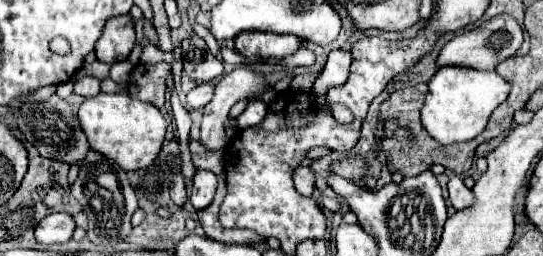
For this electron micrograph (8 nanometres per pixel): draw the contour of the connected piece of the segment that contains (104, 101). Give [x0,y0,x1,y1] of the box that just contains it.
[79,94,165,172]

